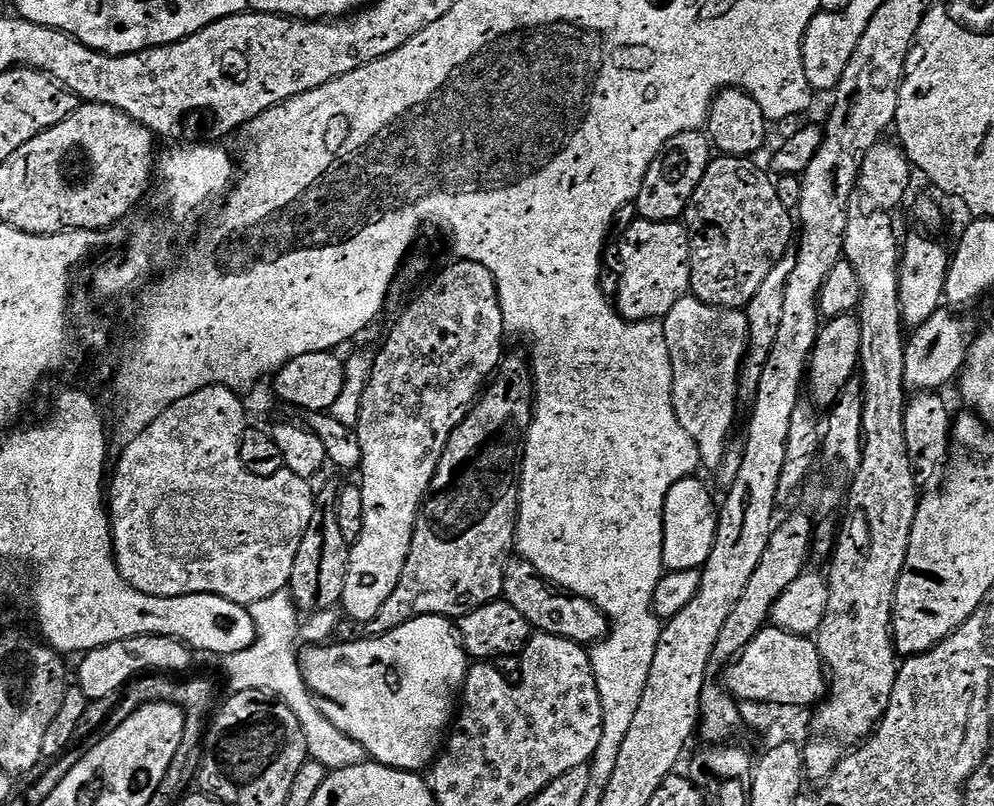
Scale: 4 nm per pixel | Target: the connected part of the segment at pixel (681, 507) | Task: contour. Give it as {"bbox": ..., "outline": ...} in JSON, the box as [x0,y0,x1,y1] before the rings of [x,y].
{"bbox":[662,476,719,572],"outline":[[[687,476],[682,478],[682,482],[674,482],[674,486],[670,486],[670,494],[666,494],[664,507],[662,554],[665,569],[669,572],[703,569],[714,546],[719,517],[718,500],[712,497],[711,490],[700,478]]]}

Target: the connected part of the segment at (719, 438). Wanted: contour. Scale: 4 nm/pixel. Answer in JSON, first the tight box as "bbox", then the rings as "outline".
{"bbox":[662,295,748,472],"outline":[[[686,295],[662,317],[666,334],[666,350],[670,350],[672,367],[672,405],[682,430],[694,438],[698,446],[700,463],[716,472],[728,460],[728,439],[736,424],[736,400],[740,396],[740,370],[744,366],[744,355],[748,353],[748,313],[739,308],[719,308],[702,302],[694,295]]]}

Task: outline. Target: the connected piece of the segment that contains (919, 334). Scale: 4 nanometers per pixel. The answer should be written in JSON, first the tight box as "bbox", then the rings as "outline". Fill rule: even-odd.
{"bbox":[904,310,970,394],"outline":[[[941,310],[926,318],[926,322],[915,325],[916,332],[907,337],[904,345],[904,382],[913,393],[928,394],[940,390],[943,384],[957,379],[964,371],[964,362],[968,359],[970,335],[968,328],[956,316],[947,310]]]}

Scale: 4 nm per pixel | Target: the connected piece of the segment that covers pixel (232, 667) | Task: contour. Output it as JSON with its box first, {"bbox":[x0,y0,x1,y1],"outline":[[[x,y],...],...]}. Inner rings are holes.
{"bbox":[223,590,369,770],"outline":[[[285,590],[272,594],[269,598],[250,604],[248,609],[256,626],[256,640],[246,650],[223,659],[229,691],[233,693],[258,689],[283,700],[290,706],[290,710],[294,710],[302,726],[309,757],[327,770],[365,763],[369,759],[366,749],[354,742],[354,738],[342,734],[342,730],[338,730],[338,726],[334,726],[334,722],[322,714],[315,695],[301,674],[298,646],[294,644],[300,628],[300,612],[291,593]]]}

